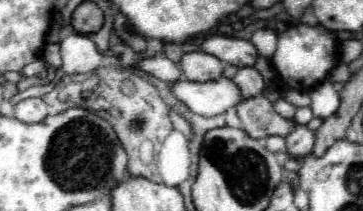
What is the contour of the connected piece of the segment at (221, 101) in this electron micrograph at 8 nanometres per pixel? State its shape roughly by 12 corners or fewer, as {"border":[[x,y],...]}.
{"border":[[232,79],[172,83],[176,99],[214,117],[242,101]]}

